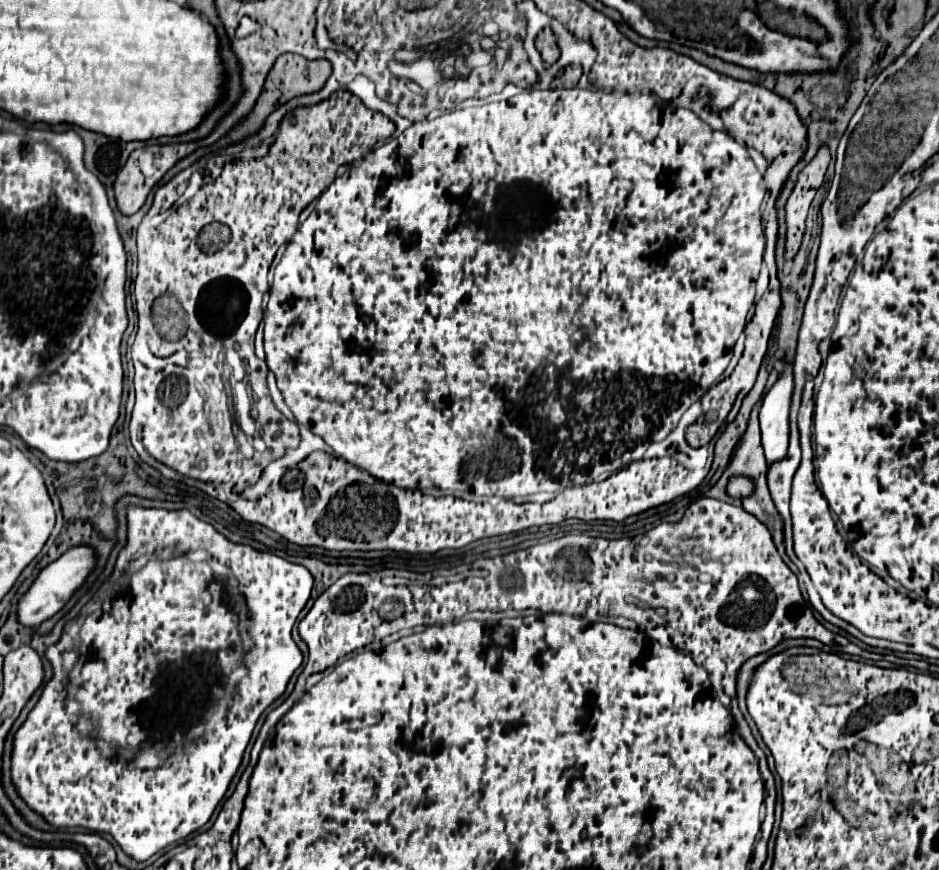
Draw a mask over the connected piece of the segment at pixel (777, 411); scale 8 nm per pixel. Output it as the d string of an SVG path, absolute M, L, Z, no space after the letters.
M786 363L784 373L778 377L778 381L764 397L764 403L760 407L762 449L768 467L786 457L790 393L792 393L792 363Z

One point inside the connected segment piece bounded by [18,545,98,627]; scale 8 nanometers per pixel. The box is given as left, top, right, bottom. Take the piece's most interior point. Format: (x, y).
(56, 583)

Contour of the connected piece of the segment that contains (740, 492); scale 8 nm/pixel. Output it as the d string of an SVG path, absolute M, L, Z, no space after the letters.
M734 477L728 483L728 493L732 497L746 497L752 491L754 491L754 485L752 485L752 481L748 477Z

